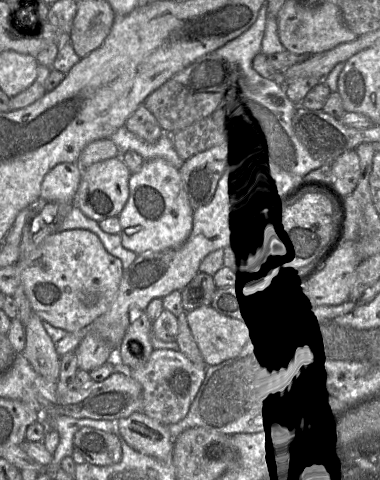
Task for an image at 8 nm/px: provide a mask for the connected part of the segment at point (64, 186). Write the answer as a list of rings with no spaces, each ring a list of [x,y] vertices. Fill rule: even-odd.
[[[63,162],[54,166],[44,177],[40,200],[68,203],[75,200],[83,170],[77,162]]]

